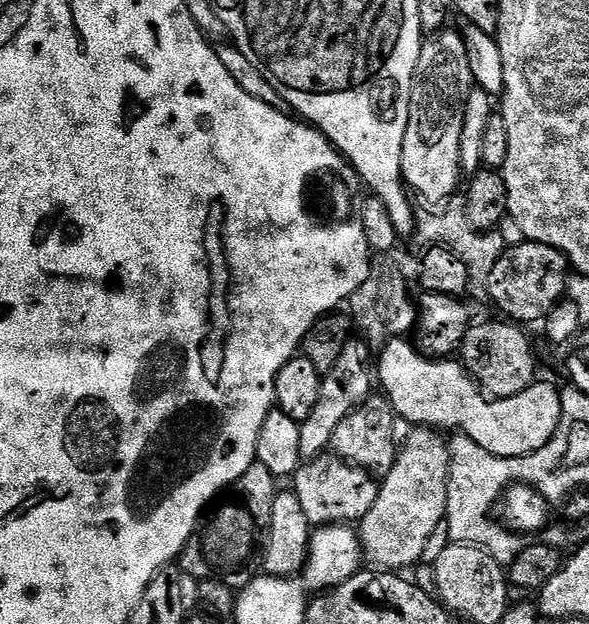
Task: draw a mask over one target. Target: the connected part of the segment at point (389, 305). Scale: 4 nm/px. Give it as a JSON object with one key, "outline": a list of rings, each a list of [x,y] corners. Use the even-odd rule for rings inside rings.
{"outline":[[[388,258],[373,261],[371,270],[368,271],[365,282],[358,286],[348,301],[353,323],[371,351],[378,352],[389,340],[407,335],[414,326],[418,310],[415,303],[410,302],[408,284],[394,263]],[[408,331],[408,333],[406,333]]]}

